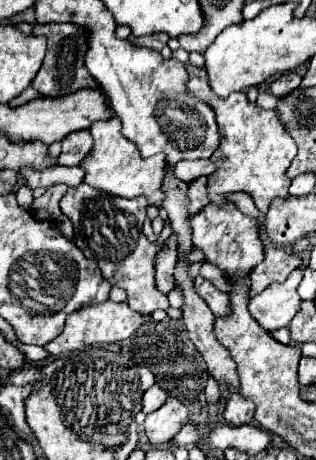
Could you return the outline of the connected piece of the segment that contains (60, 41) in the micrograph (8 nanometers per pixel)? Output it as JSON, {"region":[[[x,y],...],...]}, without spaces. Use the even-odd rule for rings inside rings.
{"region":[[[63,22],[63,24],[35,24],[33,26],[33,34],[47,36],[47,54],[43,60],[43,66],[35,78],[35,82],[31,84],[41,96],[45,98],[59,98],[65,94],[71,94],[75,90],[83,90],[83,88],[97,88],[99,84],[95,84],[95,78],[91,78],[89,70],[83,66],[83,56],[87,52],[89,46],[89,32],[73,22]]]}

